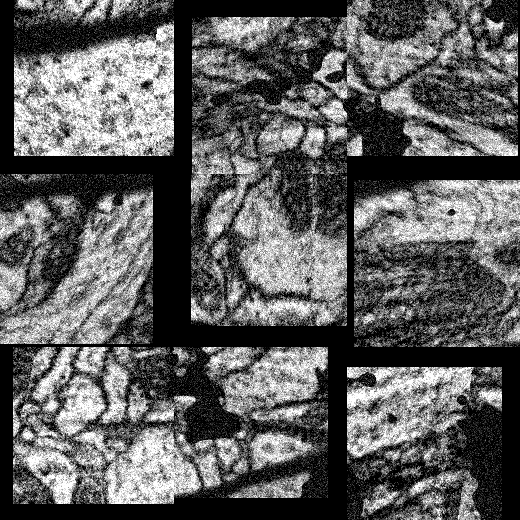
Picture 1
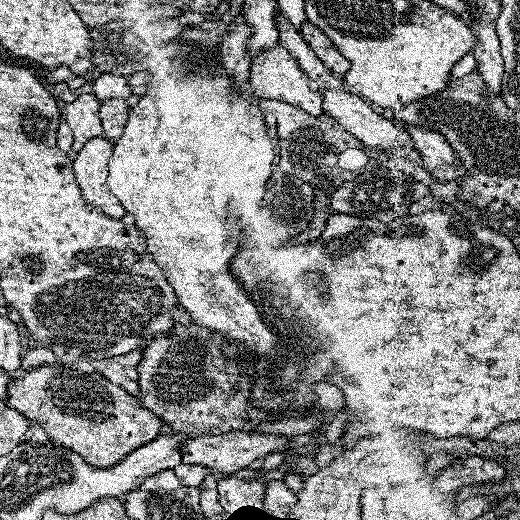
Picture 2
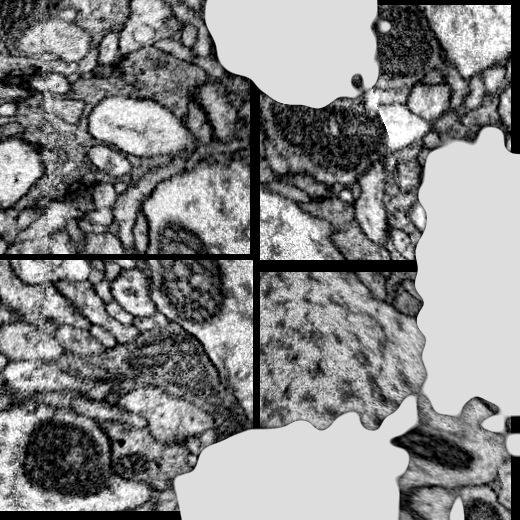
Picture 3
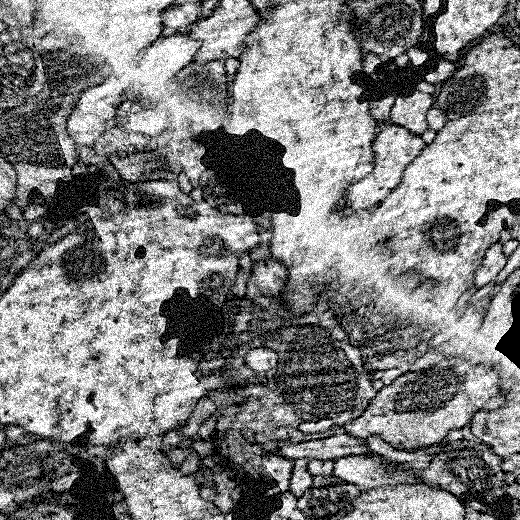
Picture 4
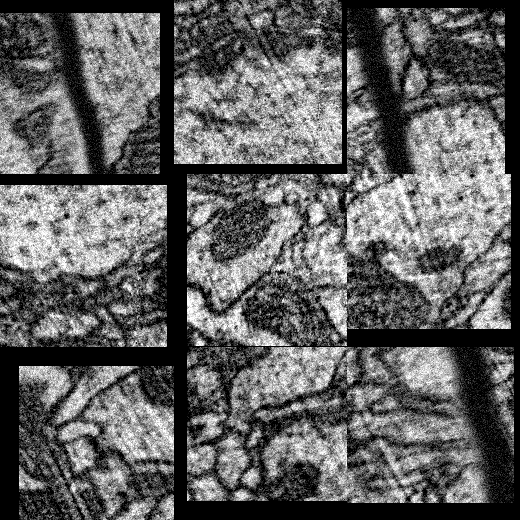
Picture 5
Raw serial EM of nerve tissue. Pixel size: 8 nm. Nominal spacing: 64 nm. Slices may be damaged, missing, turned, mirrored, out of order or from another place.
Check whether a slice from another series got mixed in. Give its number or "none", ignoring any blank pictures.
3

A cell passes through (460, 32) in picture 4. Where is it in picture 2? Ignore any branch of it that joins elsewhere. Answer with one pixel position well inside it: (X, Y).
(29, 18)

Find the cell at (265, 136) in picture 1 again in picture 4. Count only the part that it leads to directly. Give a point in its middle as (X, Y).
(287, 517)

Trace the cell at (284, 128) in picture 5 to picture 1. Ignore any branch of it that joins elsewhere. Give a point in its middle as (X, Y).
(90, 132)

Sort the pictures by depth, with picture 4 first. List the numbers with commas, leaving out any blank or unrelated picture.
4, 2, 5, 1

